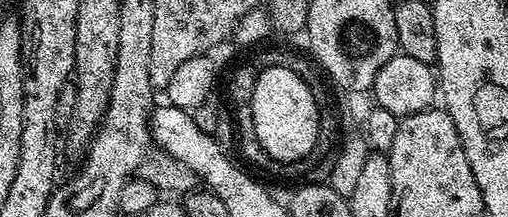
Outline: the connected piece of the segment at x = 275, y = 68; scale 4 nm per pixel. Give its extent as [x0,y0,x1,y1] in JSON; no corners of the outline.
[252,65,319,163]

